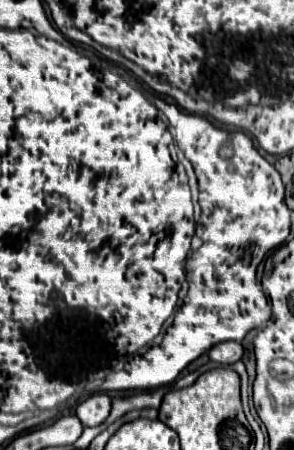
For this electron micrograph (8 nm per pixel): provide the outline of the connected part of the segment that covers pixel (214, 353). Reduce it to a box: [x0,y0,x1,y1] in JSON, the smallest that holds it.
[208,341,244,365]

